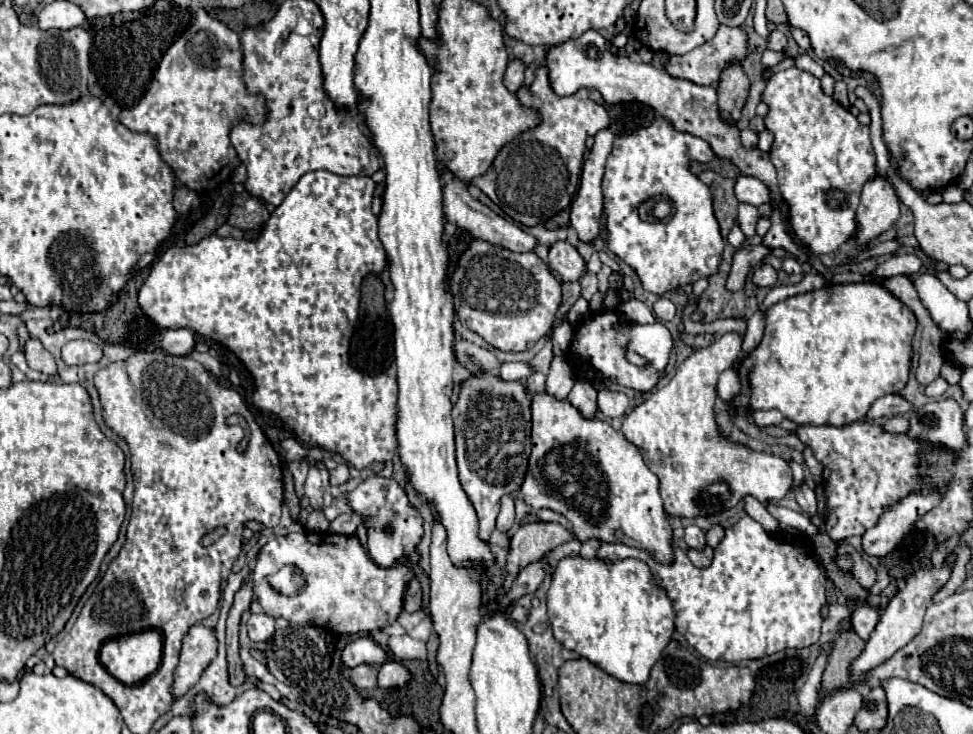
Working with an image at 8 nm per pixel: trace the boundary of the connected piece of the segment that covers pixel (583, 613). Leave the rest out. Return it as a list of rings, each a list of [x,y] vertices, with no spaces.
[[[565,558],[553,572],[547,614],[555,638],[581,658],[629,684],[645,684],[675,630],[675,610],[645,562]]]

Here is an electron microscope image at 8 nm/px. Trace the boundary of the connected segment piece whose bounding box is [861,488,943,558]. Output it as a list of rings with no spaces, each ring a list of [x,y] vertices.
[[[943,488],[933,490],[927,496],[909,494],[901,502],[889,506],[883,512],[879,524],[869,528],[863,534],[863,538],[861,538],[863,552],[869,556],[877,556],[877,558],[887,556],[905,538],[905,534],[909,534],[913,530],[915,522],[923,514],[927,514],[933,506],[939,504],[941,492],[943,492]]]

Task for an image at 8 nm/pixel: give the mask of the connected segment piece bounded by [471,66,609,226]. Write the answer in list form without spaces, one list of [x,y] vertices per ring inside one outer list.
[[[545,66],[535,70],[531,88],[521,88],[517,98],[523,108],[537,110],[541,122],[507,142],[499,150],[491,168],[483,176],[473,178],[471,184],[485,192],[515,222],[537,226],[573,202],[583,168],[585,140],[607,128],[609,116],[601,104],[595,104],[589,98],[585,88],[567,98],[557,96],[549,84]]]

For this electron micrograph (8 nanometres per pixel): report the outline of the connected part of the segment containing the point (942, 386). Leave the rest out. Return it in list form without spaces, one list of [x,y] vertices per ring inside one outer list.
[[[937,378],[937,380],[933,380],[927,388],[925,388],[925,394],[927,396],[931,396],[931,398],[939,398],[939,396],[943,396],[945,394],[945,390],[949,388],[949,384],[947,384],[947,380],[945,378]]]

